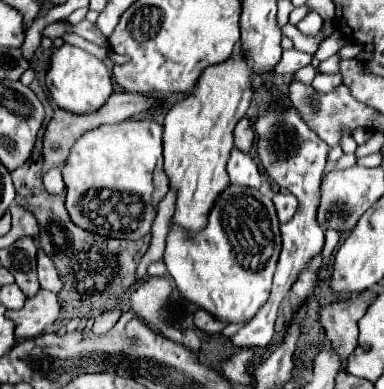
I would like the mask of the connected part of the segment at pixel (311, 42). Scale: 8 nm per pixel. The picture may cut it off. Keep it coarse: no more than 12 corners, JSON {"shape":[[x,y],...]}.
{"shape":[[283,25],[283,33],[295,49],[315,53],[323,35],[307,37],[295,25]]}

